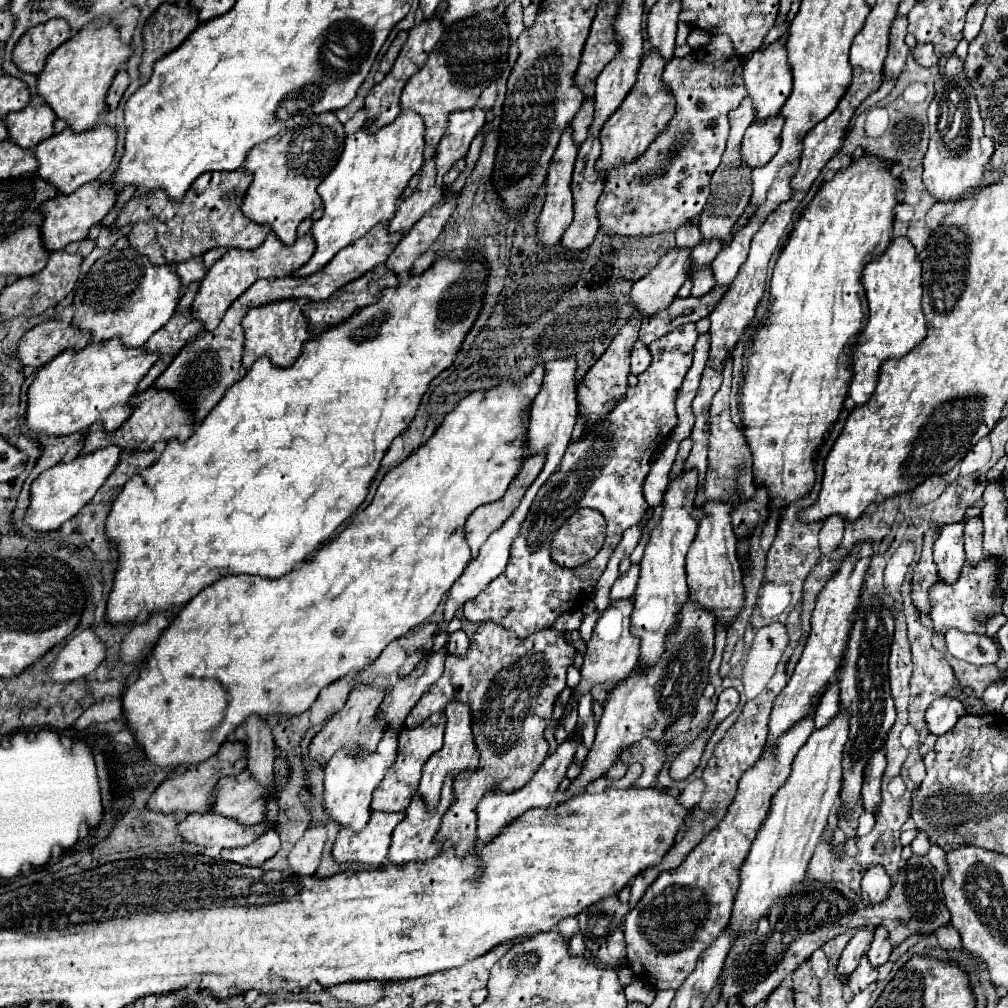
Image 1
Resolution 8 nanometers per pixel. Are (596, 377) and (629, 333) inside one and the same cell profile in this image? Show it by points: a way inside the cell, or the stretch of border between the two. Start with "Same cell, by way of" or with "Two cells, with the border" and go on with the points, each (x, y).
Same cell, by way of (596, 376), (610, 371)

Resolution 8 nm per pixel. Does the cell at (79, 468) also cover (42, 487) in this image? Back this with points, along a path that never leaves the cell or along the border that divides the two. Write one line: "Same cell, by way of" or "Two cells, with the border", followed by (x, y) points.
Same cell, by way of (56, 472)

